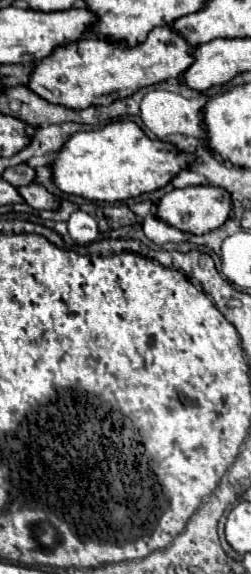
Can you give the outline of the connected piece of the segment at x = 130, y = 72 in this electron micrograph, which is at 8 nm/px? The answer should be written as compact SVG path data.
M169 26L155 28L145 42L135 48L127 48L123 42L109 42L101 38L83 36L75 42L57 46L47 58L35 62L27 88L39 98L65 108L89 108L105 106L121 96L131 96L139 88L157 84L167 78L179 78L181 72L193 62L191 44L185 44L181 36L173 36Z

